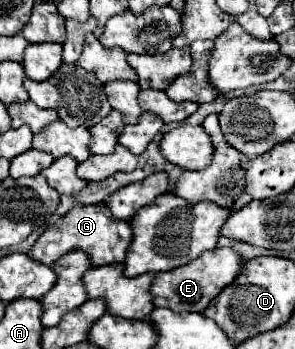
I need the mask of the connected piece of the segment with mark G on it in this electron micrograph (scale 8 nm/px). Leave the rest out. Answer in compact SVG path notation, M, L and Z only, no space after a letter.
M99 202L99 204L89 204L89 206L73 206L63 218L57 220L51 228L47 228L37 242L31 248L31 258L45 266L53 266L63 254L71 250L83 250L89 254L93 266L103 266L103 264L117 264L125 262L125 254L129 250L129 244L133 240L133 230L131 222L121 222L119 218L113 218L109 214L109 208Z

